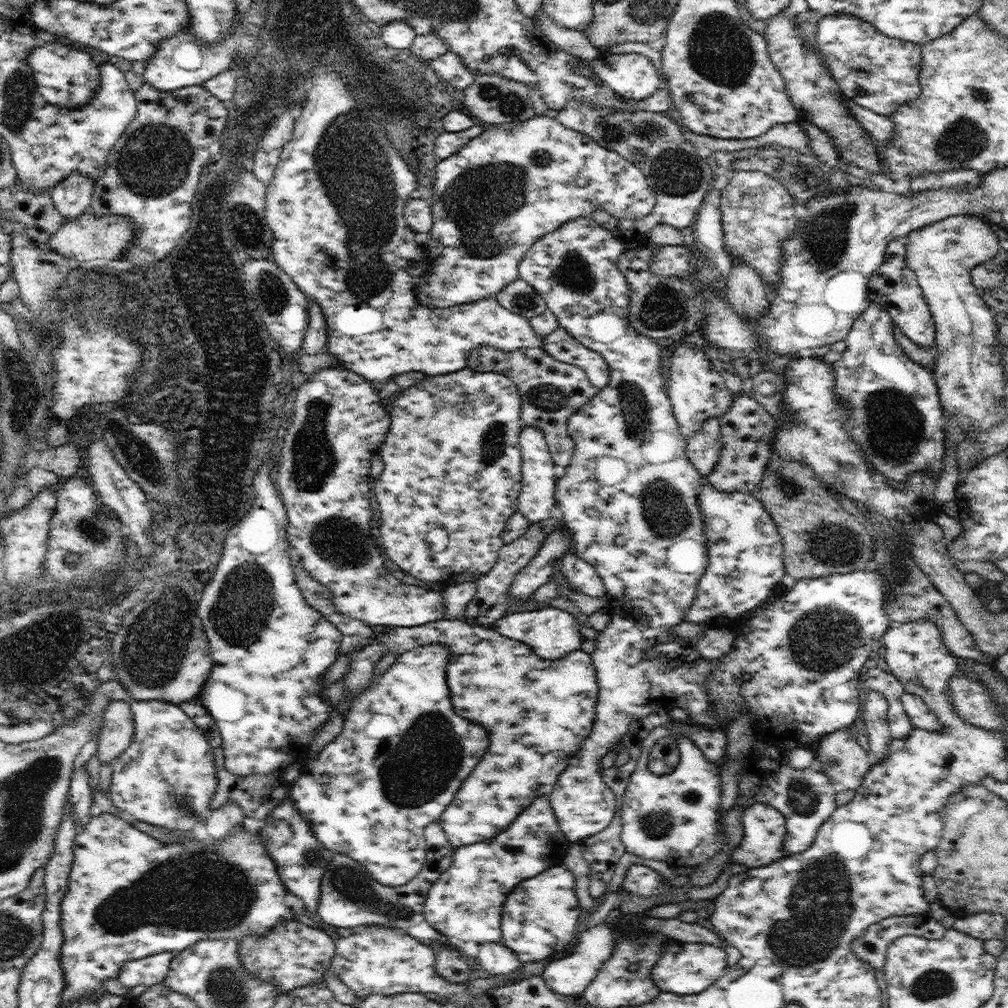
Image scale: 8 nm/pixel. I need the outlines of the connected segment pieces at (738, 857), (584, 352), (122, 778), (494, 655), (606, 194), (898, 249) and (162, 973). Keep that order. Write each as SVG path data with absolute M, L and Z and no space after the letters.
M757 802L746 807L743 812L742 842L733 850L731 860L734 863L744 864L749 868L768 866L775 860L785 856L785 833L787 832L787 822L784 815L773 806L765 802Z
M558 327L543 338L543 349L556 360L575 364L587 372L595 387L604 388L610 382L610 367L595 350L580 344L565 328Z
M159 700L129 702L134 716L134 736L130 746L112 762L112 784L109 796L124 815L154 826L170 830L191 830L197 822L204 822L211 808L211 798L218 788L213 748L201 728L180 706Z
M440 618L434 622L421 624L414 627L394 627L389 626L390 632L385 631L382 627L379 627L376 631L375 638L380 638L384 645L384 654L394 653L394 655L400 656L404 652L410 652L414 648L420 648L422 645L430 643L444 643L450 648L450 654L446 658L446 684L449 690L451 703L454 707L454 713L468 719L472 722L478 722L486 728L488 736L490 736L489 746L486 754L482 756L481 761L474 767L474 770L470 773L470 776L466 778L466 781L459 788L456 795L452 799L452 802L444 809L442 816L439 818L439 823L442 825L450 844L454 848L466 846L467 844L474 844L476 842L482 842L490 838L497 837L501 832L504 832L509 828L510 824L518 818L518 815L536 800L539 796L550 795L553 792L556 782L561 775L561 772L566 768L569 760L576 756L576 753L580 750L583 740L589 736L590 732L596 722L596 703L598 698L598 682L596 679L596 669L592 665L592 658L588 653L582 650L576 650L576 652L566 653L566 656L562 656L560 660L542 660L534 654L533 648L530 648L529 644L502 636L497 633L493 628L483 627L478 624L466 623L466 620L446 620Z
M545 115L514 124L486 126L480 136L436 165L433 191L429 201L432 231L419 240L420 248L426 248L431 256L431 272L425 272L417 286L418 302L430 308L450 308L496 298L505 286L519 279L518 265L536 240L558 231L569 220L591 216L596 209L616 218L644 218L652 213L657 202L638 165Z
M902 236L902 238L899 237L897 240L890 240L882 266L872 273L868 281L869 300L874 304L878 304L878 306L882 306L884 311L891 316L894 324L912 342L915 342L919 347L928 348L935 344L936 327L928 304L924 300L916 274L911 268L907 267L905 254L906 246L908 246L908 237Z
M159 952L138 960L127 960L122 964L118 979L128 989L138 985L150 987L162 984L169 971L174 952Z

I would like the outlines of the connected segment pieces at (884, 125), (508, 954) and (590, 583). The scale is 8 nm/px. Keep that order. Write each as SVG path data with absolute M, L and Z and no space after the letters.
M843 94L841 96L847 104L850 112L856 117L856 120L865 128L867 132L879 142L887 142L895 135L895 124L888 116L880 116L867 108L858 106L855 102Z
M483 942L474 951L482 971L488 976L512 974L522 967L518 955L503 942Z
M564 553L559 558L558 569L575 590L591 597L600 598L605 594L604 583L596 569L574 553Z

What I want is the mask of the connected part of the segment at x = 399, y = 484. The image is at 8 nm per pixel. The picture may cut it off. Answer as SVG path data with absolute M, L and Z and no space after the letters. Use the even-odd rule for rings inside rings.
M467 366L458 372L454 371L436 376L427 375L421 383L403 389L401 393L388 402L388 413L391 416L391 423L387 438L379 449L384 468L379 477L372 483L372 494L376 496L376 502L378 502L381 512L382 526L380 526L380 532L388 558L393 560L400 567L400 570L423 580L425 583L437 582L446 587L461 582L477 581L482 574L486 574L496 564L499 550L505 545L502 540L502 533L506 528L508 519L518 508L518 499L522 488L522 457L519 434L524 427L521 419L521 396L518 387L503 374L476 372ZM436 528L446 530L448 536L448 544L442 552L435 552L426 542L428 532L432 532Z

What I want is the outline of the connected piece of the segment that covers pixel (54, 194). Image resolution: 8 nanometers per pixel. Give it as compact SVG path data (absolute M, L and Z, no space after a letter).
M80 173L58 184L49 192L55 208L66 219L75 219L89 210L94 189L94 180Z

